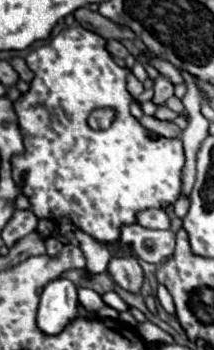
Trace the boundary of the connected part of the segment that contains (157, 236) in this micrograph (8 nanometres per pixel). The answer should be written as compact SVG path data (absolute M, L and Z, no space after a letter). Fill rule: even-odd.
M138 224L120 226L120 242L128 244L132 252L150 264L160 264L174 252L174 232L172 230L150 230Z

